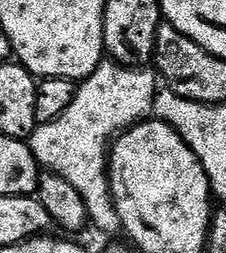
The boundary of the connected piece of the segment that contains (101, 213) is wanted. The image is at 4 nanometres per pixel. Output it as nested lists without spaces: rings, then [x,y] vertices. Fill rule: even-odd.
[[[111,61],[100,63],[90,78],[77,86],[74,101],[70,101],[66,113],[54,121],[39,124],[30,140],[32,152],[41,168],[62,177],[62,181],[70,181],[86,205],[89,224],[108,235],[121,230],[108,178],[110,148],[118,133],[129,131],[152,115],[157,82],[155,70],[123,67]]]

